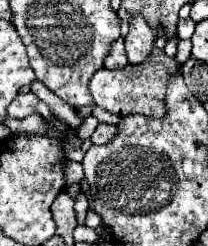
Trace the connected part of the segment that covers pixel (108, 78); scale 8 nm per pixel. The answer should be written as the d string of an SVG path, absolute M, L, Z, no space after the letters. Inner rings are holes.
M154 49L148 59L140 65L126 65L122 69L98 69L90 79L90 93L98 107L104 107L116 115L146 115L146 117L164 117L168 107L164 105L168 77L172 73L180 73L180 63L174 57L168 57L162 49Z

